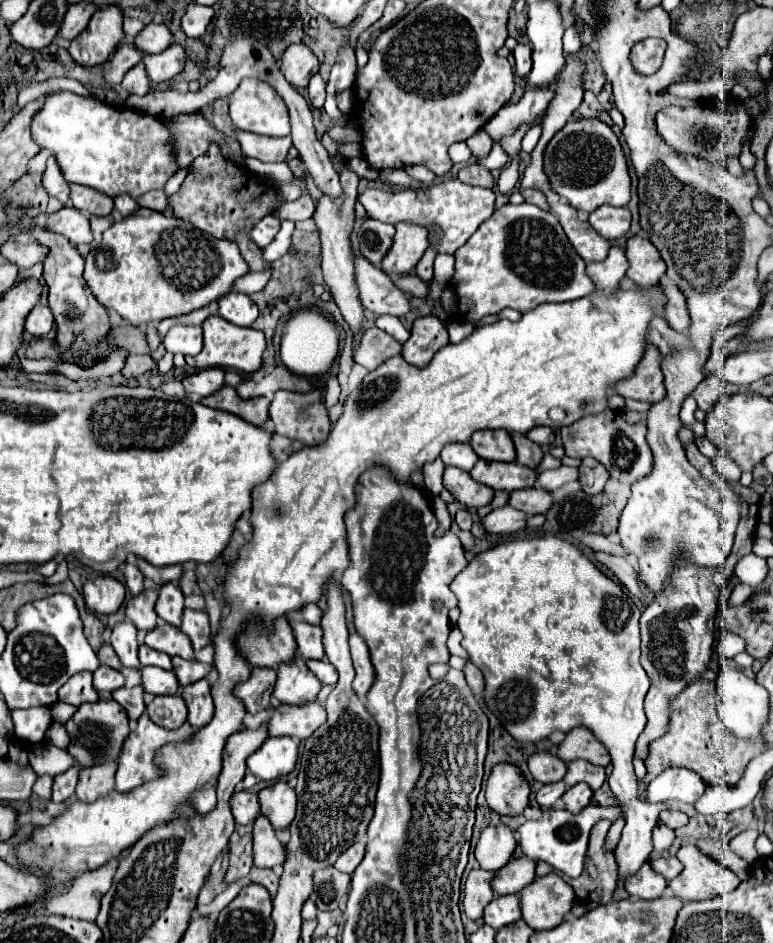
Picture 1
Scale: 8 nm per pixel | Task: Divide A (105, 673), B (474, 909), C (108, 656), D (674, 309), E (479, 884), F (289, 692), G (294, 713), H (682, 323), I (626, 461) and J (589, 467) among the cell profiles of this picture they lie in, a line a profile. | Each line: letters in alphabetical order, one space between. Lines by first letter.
A
B E
C
D H
F
G
I
J

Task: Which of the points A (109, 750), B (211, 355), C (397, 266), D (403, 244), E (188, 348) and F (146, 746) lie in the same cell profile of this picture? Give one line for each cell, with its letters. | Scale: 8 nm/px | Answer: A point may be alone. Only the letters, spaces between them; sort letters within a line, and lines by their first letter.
A
B
C D
E
F

